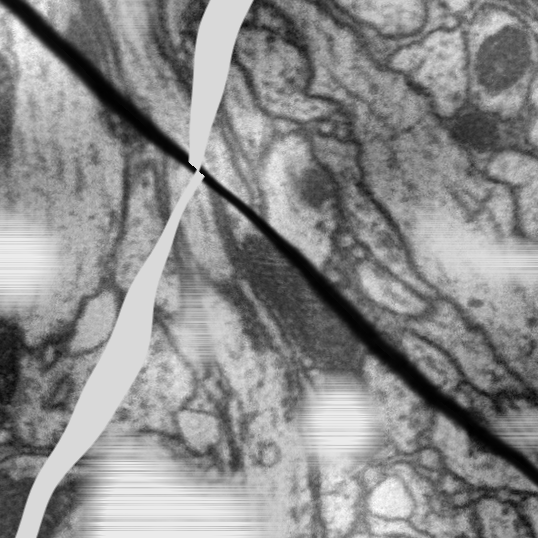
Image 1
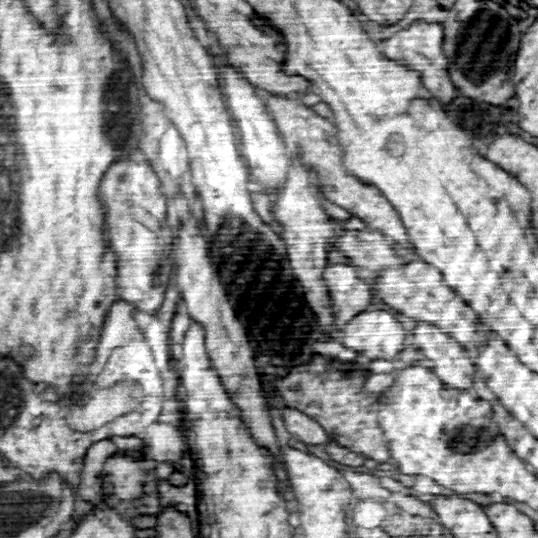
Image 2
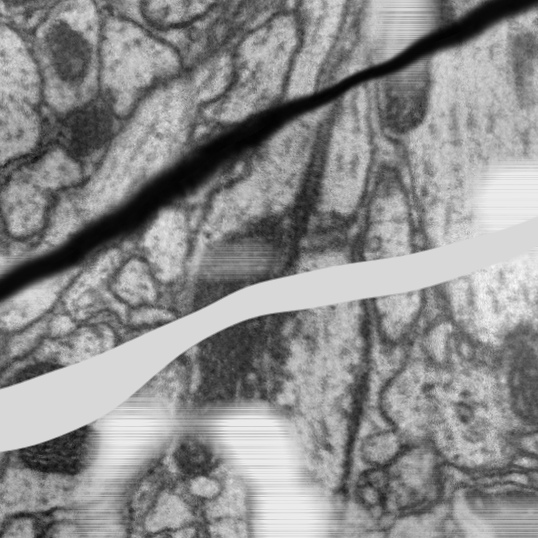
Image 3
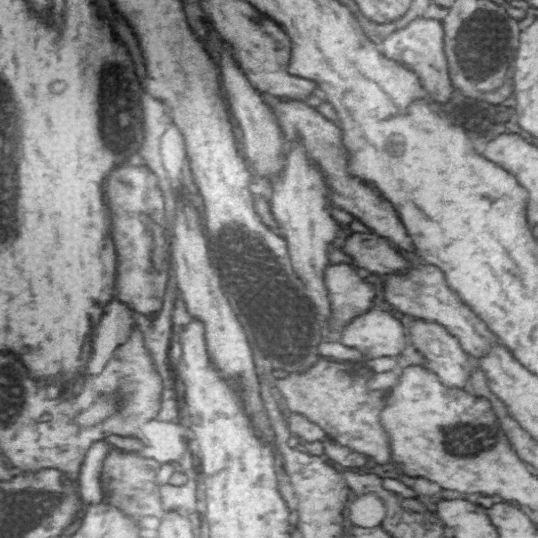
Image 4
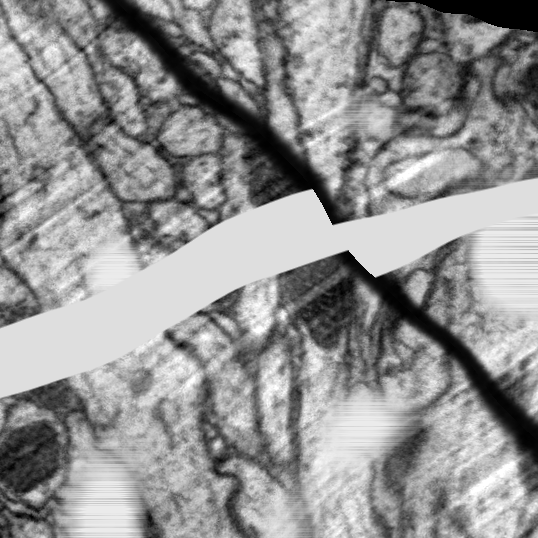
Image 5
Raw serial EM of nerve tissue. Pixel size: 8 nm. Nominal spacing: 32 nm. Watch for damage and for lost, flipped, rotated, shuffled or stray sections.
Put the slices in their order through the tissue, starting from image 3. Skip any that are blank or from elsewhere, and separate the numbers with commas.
3, 1, 4, 2, 5

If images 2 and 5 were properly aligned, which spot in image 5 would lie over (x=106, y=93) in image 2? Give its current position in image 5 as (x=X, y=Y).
(x=416, y=465)

